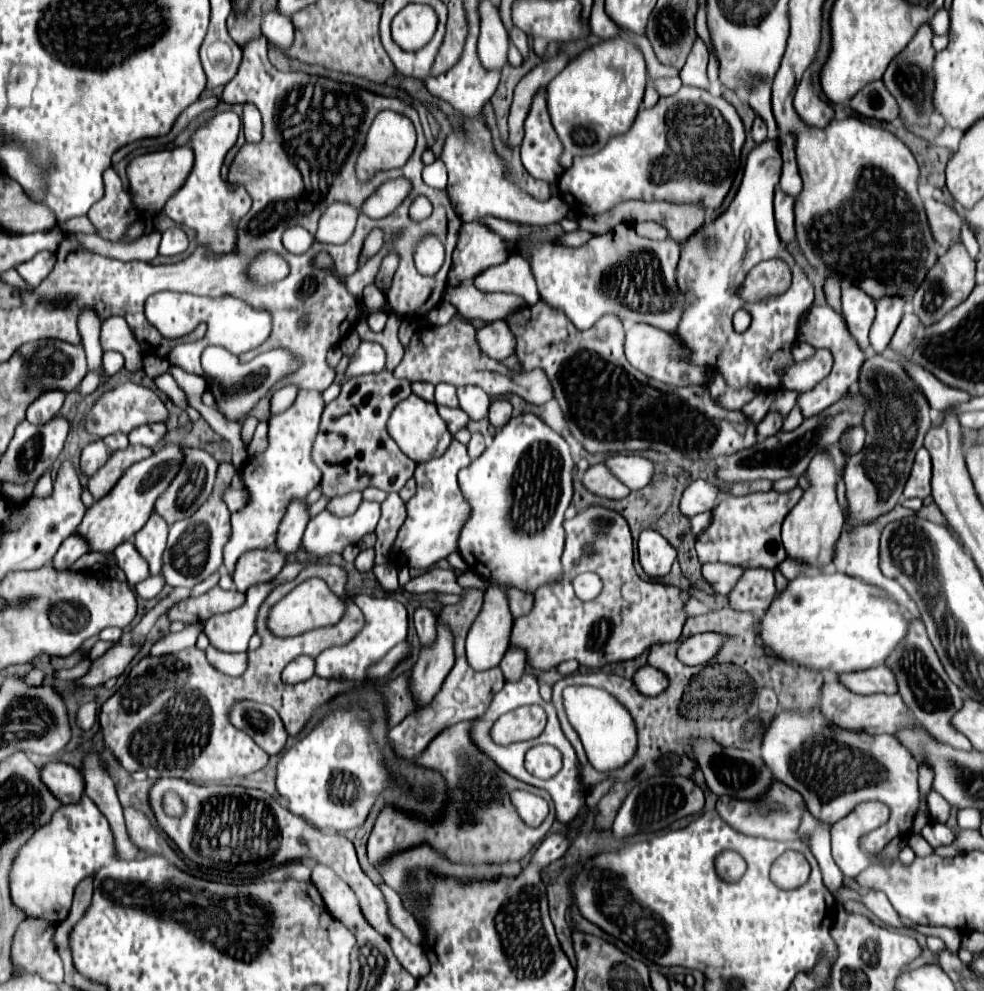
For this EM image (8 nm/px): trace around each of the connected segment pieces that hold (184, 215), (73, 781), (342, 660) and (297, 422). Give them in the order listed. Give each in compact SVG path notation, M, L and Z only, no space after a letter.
M235 111L215 115L207 125L199 127L191 139L195 151L195 167L187 177L185 185L167 201L165 213L179 225L191 227L195 231L197 247L205 247L213 253L233 253L237 249L237 221L249 211L251 197L245 187L237 183L227 183L221 179L221 165L225 153L237 141L241 119Z
M51 761L39 769L43 785L57 797L57 801L77 803L83 795L83 775L79 769L63 761Z
M357 595L355 603L363 611L365 625L357 633L357 637L351 639L347 645L325 649L323 655L317 657L315 673L319 677L331 677L331 679L345 679L347 677L347 679L363 681L369 665L383 659L391 647L395 647L399 641L407 639L407 611L399 601L377 599L377 597L371 597L371 595Z
M301 389L295 403L269 419L269 447L259 457L249 457L243 467L243 483L249 491L245 509L231 515L231 539L225 545L225 567L233 573L237 559L251 549L271 549L275 545L277 527L293 499L303 499L321 481L321 471L311 463L311 447L323 413L323 397L319 391Z

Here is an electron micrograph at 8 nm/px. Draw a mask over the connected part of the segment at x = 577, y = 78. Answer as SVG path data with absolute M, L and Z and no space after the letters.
M623 37L601 41L573 57L561 75L547 85L547 107L553 127L565 147L561 165L571 167L573 157L593 155L615 135L629 131L641 107L647 83L647 65L637 45Z

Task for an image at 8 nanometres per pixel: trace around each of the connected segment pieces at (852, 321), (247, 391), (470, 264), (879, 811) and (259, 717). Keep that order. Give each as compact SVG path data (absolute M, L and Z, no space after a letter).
M849 287L843 289L841 303L849 333L865 351L869 347L869 327L875 319L875 301L869 295L865 295L865 291L861 291L859 287Z
M207 347L203 351L201 365L203 365L205 375L211 377L207 381L207 387L215 397L217 411L227 421L241 423L249 415L249 411L271 391L271 387L275 383L283 381L285 377L289 377L291 373L295 373L301 367L301 359L297 359L289 349L271 349L267 353L257 355L249 363L241 363L239 357L235 357L233 353L225 351L221 347Z
M471 221L471 223L461 223L461 231L457 233L457 247L453 251L453 257L455 257L455 263L449 271L449 285L451 287L463 283L465 279L473 279L477 273L481 273L483 269L487 269L491 265L503 263L509 255L507 255L503 239L495 231L491 231L481 221Z
M865 801L855 805L843 819L839 819L837 823L831 825L831 847L833 847L833 859L837 861L837 867L841 869L841 873L845 877L857 877L863 869L867 869L871 865L871 857L869 853L863 853L859 847L859 837L865 831L871 831L873 827L879 827L881 823L885 823L885 819L889 819L889 809L883 803L877 801Z
M239 701L229 711L229 721L237 729L245 731L267 755L281 755L287 745L287 731L281 717L269 705L255 701Z

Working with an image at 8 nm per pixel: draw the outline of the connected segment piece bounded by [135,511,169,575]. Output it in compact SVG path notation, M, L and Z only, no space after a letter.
M153 511L153 515L149 517L149 523L145 523L145 527L135 535L135 547L147 559L151 575L161 573L161 555L167 543L167 529L169 527L165 519L161 519L161 515Z

